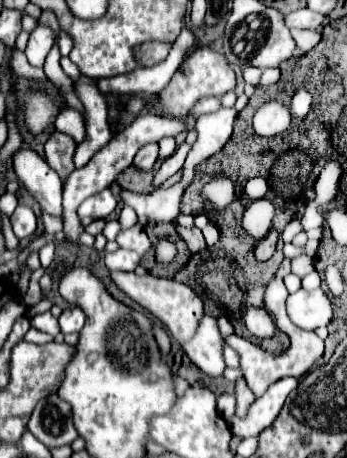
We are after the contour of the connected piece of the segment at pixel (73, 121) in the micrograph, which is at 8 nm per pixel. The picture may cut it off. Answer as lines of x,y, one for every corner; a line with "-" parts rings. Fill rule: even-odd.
68,107
66,113
62,113
62,117
58,117
58,121
54,123
54,127
56,127
56,131
70,135
76,143
82,143
82,141
86,139
84,119
82,119
82,115
80,115
76,109
72,109
72,107

